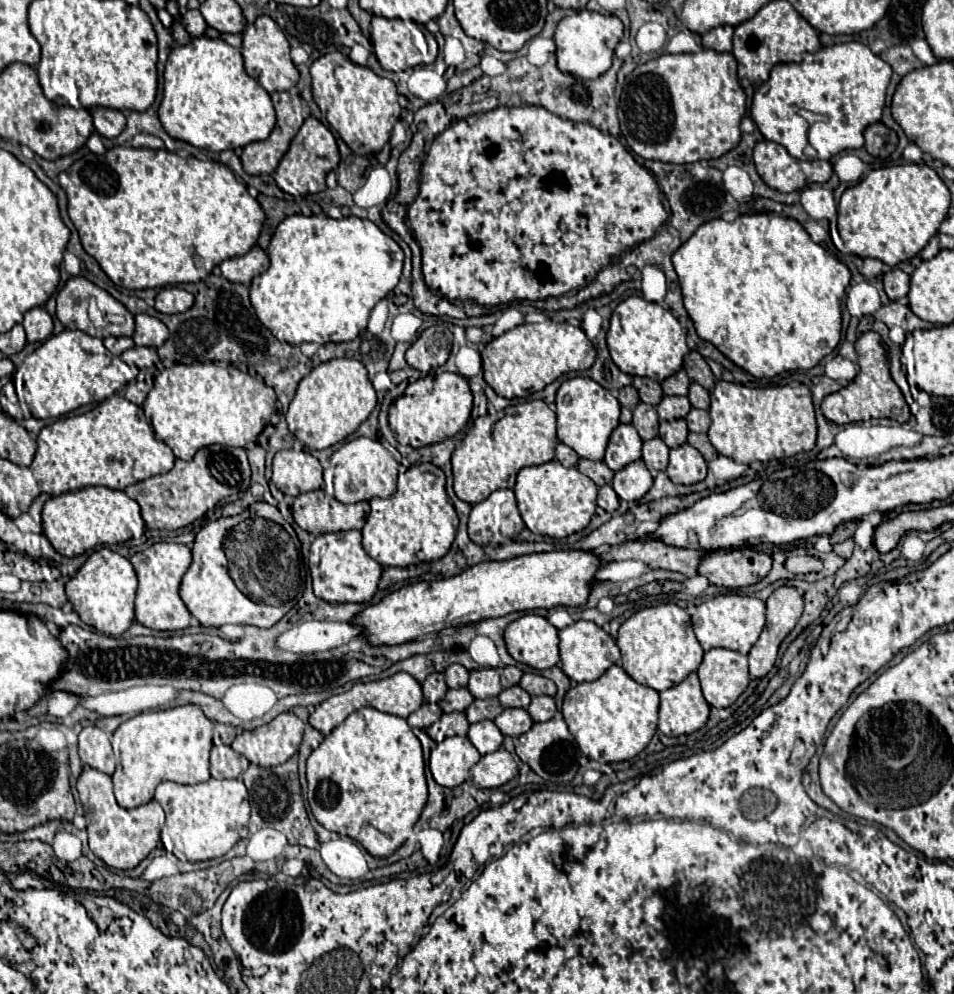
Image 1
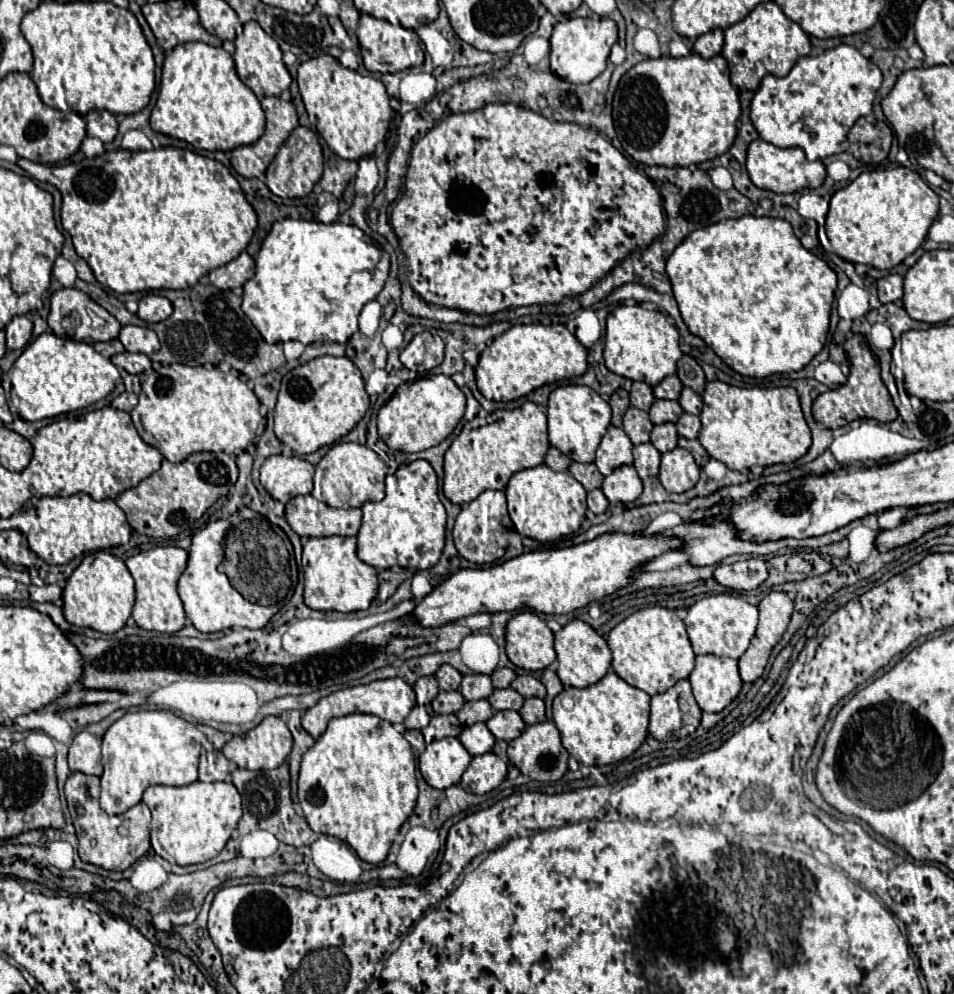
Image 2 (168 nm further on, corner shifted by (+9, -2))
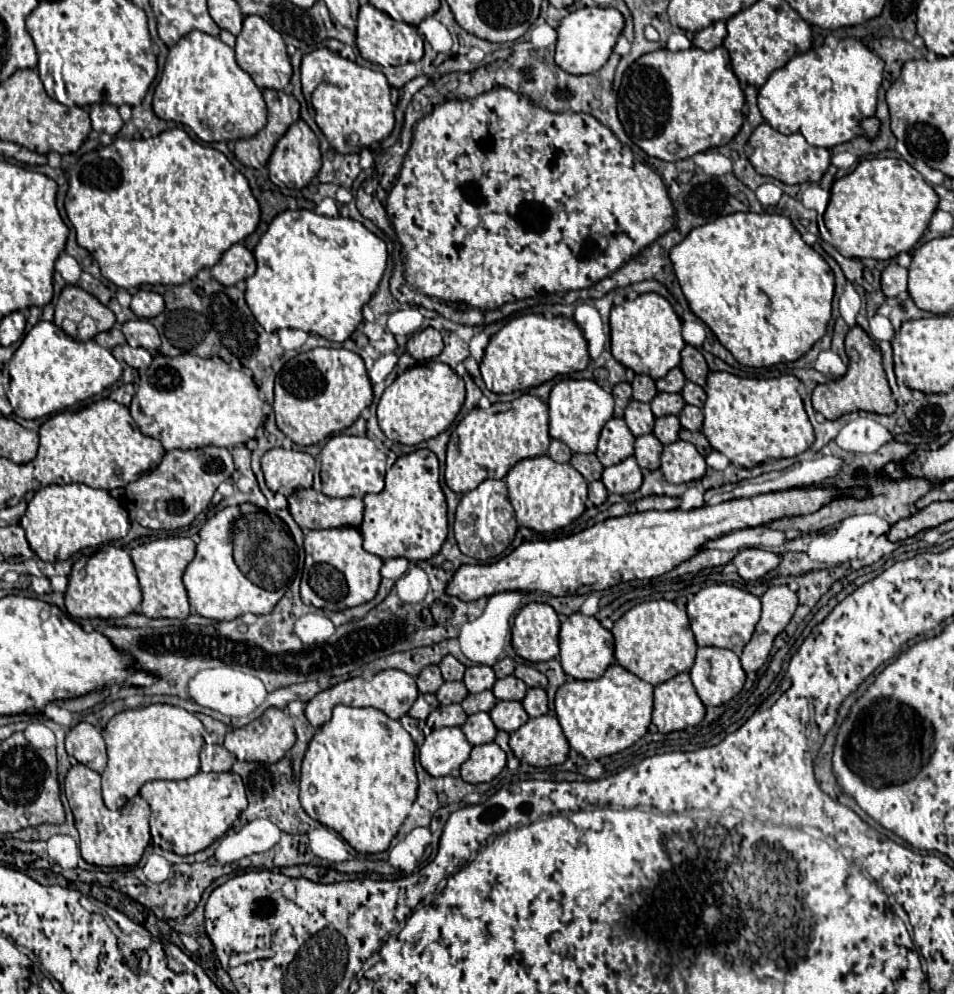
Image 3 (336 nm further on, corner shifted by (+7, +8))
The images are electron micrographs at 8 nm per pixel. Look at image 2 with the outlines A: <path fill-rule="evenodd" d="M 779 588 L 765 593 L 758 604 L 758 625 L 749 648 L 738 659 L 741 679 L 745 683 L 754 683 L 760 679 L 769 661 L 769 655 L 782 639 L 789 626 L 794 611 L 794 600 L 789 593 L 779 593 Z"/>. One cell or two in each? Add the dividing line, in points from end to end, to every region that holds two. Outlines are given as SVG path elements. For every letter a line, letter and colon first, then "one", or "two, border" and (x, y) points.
A: one

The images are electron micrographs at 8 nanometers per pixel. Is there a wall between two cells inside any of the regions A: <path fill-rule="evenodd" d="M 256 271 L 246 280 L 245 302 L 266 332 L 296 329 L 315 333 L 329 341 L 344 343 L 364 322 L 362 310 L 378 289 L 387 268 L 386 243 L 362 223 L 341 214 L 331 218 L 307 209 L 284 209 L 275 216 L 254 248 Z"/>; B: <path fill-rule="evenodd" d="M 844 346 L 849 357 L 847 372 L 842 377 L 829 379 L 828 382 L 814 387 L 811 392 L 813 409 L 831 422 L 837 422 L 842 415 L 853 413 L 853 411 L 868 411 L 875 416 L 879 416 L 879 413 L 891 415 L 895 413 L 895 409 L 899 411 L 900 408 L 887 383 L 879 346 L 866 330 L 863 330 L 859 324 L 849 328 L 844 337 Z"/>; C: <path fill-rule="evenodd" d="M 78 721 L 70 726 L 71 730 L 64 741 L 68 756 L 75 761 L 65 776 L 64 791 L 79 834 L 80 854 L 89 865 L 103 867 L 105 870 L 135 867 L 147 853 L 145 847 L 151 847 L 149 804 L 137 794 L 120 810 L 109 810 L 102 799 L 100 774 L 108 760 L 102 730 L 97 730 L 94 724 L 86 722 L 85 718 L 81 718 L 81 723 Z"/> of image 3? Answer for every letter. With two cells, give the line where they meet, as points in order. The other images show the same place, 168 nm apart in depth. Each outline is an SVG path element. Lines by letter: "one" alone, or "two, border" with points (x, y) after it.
A: one
B: one
C: two, border (75, 763), (81, 762), (100, 773)

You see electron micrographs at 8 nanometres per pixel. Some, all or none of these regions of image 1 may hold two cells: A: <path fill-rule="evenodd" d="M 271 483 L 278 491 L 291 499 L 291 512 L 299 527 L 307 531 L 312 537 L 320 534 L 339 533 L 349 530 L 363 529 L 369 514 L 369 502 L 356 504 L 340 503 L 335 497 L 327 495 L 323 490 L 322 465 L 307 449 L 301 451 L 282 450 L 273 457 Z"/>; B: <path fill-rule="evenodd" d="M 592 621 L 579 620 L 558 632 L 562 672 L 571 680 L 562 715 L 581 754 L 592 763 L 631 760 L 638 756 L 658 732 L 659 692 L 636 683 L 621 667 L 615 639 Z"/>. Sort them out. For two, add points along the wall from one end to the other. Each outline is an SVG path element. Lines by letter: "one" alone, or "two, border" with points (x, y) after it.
A: two, border (321, 489), (317, 488), (300, 492), (291, 499)
B: two, border (619, 665), (613, 664), (594, 680), (572, 683)

